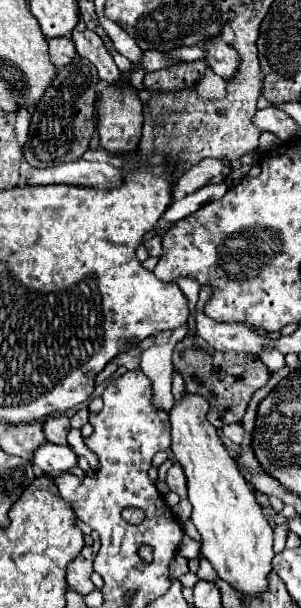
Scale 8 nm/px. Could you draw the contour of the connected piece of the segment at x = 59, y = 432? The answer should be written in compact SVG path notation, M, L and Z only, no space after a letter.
M66 416L50 418L44 422L44 434L46 440L52 444L66 444L66 434L70 430L70 420Z

